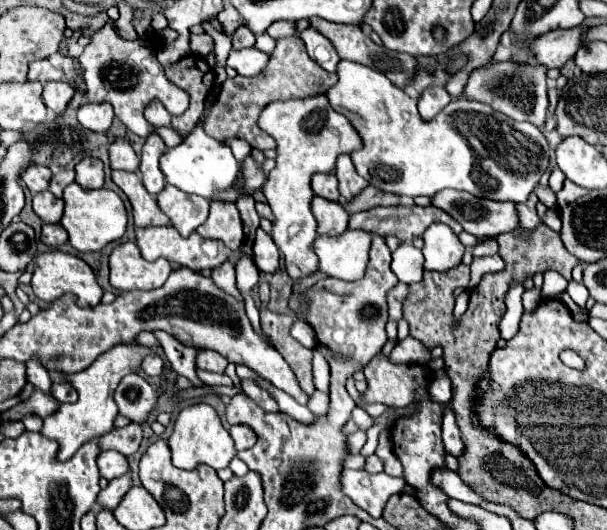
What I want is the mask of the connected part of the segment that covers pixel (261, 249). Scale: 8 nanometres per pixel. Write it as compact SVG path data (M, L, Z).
M258 229L256 233L256 239L254 239L254 263L260 271L264 273L274 273L278 269L278 247L276 243L272 241L270 235L266 235L262 229Z

